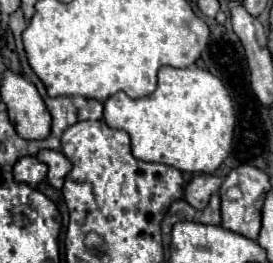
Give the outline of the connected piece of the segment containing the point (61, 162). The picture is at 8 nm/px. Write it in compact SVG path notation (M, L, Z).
M42 149L38 151L38 161L42 161L44 165L48 165L48 183L56 189L62 189L64 185L64 177L70 173L72 165L70 161L60 153L60 151L50 151L50 149Z

